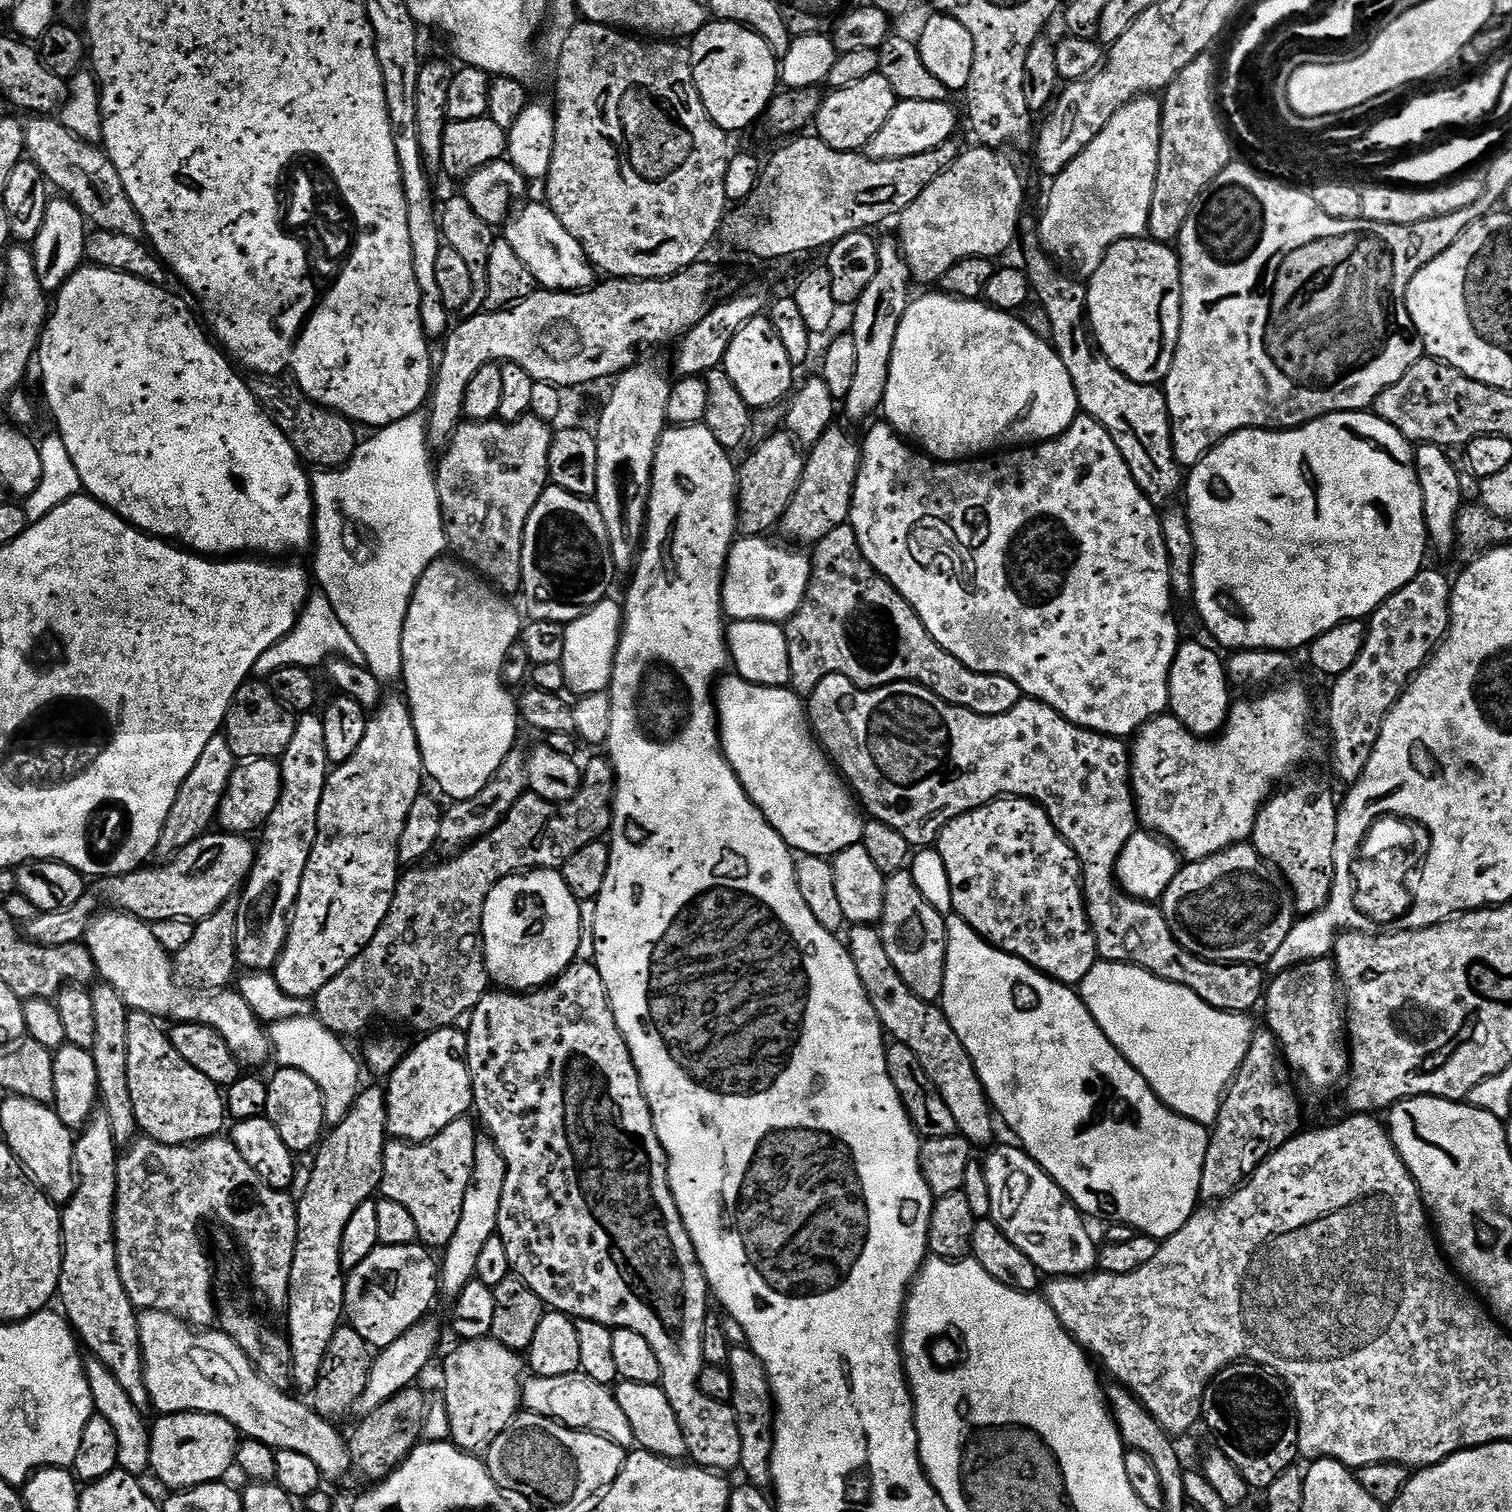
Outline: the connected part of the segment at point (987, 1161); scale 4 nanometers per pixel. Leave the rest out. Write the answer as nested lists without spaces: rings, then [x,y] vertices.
[[[1008,1144],[995,1148],[982,1160],[986,1186],[990,1186],[991,1220],[1045,1277],[1091,1273],[1098,1264],[1098,1244],[1092,1241],[1080,1209],[1023,1148]]]

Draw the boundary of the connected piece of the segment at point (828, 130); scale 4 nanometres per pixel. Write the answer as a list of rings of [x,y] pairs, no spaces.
[[[882,75],[862,78],[862,82],[854,82],[854,86],[837,88],[829,91],[820,102],[814,121],[815,135],[819,136],[826,146],[843,152],[858,152],[867,149],[870,138],[890,122],[890,114],[894,114],[898,103],[894,94],[894,86],[886,82]]]

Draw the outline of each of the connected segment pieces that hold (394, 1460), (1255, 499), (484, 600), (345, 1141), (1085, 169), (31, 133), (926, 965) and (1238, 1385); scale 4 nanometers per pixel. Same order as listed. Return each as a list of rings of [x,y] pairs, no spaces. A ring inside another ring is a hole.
[[[413,1386],[400,1391],[370,1415],[361,1417],[358,1422],[360,1424],[352,1436],[349,1435],[346,1442],[349,1465],[355,1471],[357,1469],[362,1477],[370,1478],[372,1482],[384,1479],[419,1443],[428,1400],[418,1389],[419,1387]]]
[[[1375,411],[1335,412],[1304,424],[1301,428],[1269,430],[1247,428],[1227,436],[1221,444],[1209,450],[1186,476],[1186,511],[1196,543],[1194,566],[1194,605],[1200,611],[1200,620],[1217,640],[1221,649],[1271,650],[1287,653],[1288,648],[1307,649],[1326,630],[1348,620],[1364,620],[1385,604],[1406,582],[1413,580],[1425,567],[1424,551],[1429,551],[1428,531],[1424,525],[1422,490],[1416,473],[1413,445],[1397,428],[1390,426]]]
[[[441,558],[434,561],[422,574],[418,586],[412,595],[412,601],[406,614],[406,622],[402,630],[402,662],[404,663],[404,675],[402,677],[403,691],[406,693],[408,709],[412,712],[414,730],[418,734],[419,750],[423,758],[425,773],[438,784],[439,788],[451,801],[466,801],[480,793],[485,788],[486,782],[498,770],[502,762],[508,756],[510,750],[517,745],[518,733],[522,728],[522,721],[518,711],[518,700],[511,696],[509,685],[503,678],[504,663],[506,662],[506,650],[518,643],[522,636],[522,616],[512,604],[507,604],[505,597],[491,584],[485,582],[473,569],[457,562],[455,559]]]
[[[365,1087],[356,1095],[354,1106],[341,1115],[344,1117],[340,1125],[323,1137],[315,1153],[316,1161],[312,1164],[308,1185],[298,1196],[298,1242],[294,1250],[294,1266],[290,1266],[286,1335],[294,1350],[292,1382],[304,1394],[315,1390],[318,1374],[322,1374],[322,1358],[326,1358],[326,1346],[345,1319],[346,1270],[340,1253],[342,1233],[354,1210],[358,1210],[362,1202],[373,1199],[380,1187],[388,1126],[384,1094],[383,1087]]]
[[[1145,94],[1132,100],[1051,181],[1039,239],[1057,261],[1068,263],[1077,277],[1092,277],[1114,245],[1147,233],[1160,157],[1161,115],[1162,104],[1155,95]]]
[[[33,115],[23,121],[23,126],[26,134],[27,159],[36,163],[38,170],[42,170],[42,174],[47,178],[49,185],[55,191],[56,188],[60,191],[57,193],[63,194],[78,206],[78,210],[84,216],[85,221],[93,229],[110,230],[114,234],[126,234],[126,238],[134,238],[135,240],[145,239],[142,218],[138,214],[138,210],[134,210],[134,202],[130,202],[130,194],[126,194],[126,190],[122,186],[122,178],[103,147],[97,146],[93,141],[76,136],[63,122],[56,118]]]
[[[911,871],[896,872],[885,879],[884,905],[878,927],[882,946],[886,946],[886,955],[894,962],[898,978],[910,986],[919,1000],[936,1004],[944,995],[948,926],[941,909],[922,898],[922,890],[914,886]]]
[[[1237,1362],[1229,1364],[1213,1376],[1200,1402],[1203,1427],[1208,1427],[1216,1435],[1215,1443],[1238,1466],[1242,1478],[1253,1489],[1266,1490],[1282,1470],[1297,1463],[1300,1447],[1298,1446],[1298,1426],[1294,1405],[1285,1389],[1284,1381],[1273,1373],[1265,1370],[1261,1365],[1251,1362]]]

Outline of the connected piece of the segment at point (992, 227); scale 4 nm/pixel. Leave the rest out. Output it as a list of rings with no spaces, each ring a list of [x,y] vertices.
[[[975,146],[961,151],[952,163],[930,186],[910,202],[910,206],[898,217],[904,260],[908,263],[908,275],[920,284],[935,285],[958,262],[966,258],[997,258],[1016,240],[1016,227],[1020,224],[1020,211],[1024,208],[1024,180],[1012,165],[1007,151]]]

